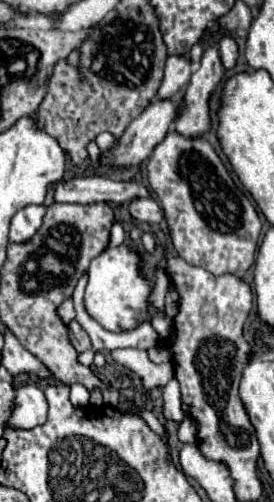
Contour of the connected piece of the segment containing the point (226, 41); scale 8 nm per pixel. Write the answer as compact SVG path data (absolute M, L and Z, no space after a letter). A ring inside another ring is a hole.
M222 36L220 42L218 42L218 48L220 48L222 64L226 68L236 66L236 58L238 58L238 44L236 44L236 40L232 36Z

